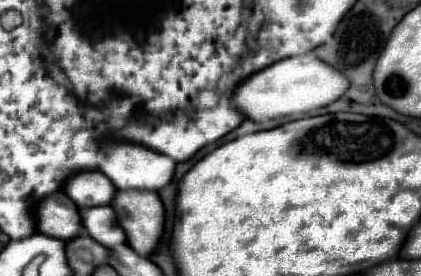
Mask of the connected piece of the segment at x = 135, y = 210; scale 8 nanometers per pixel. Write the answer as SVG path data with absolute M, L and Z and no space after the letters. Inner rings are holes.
M116 190L110 206L122 230L126 228L128 246L140 256L150 256L164 228L164 206L160 196L152 190Z

